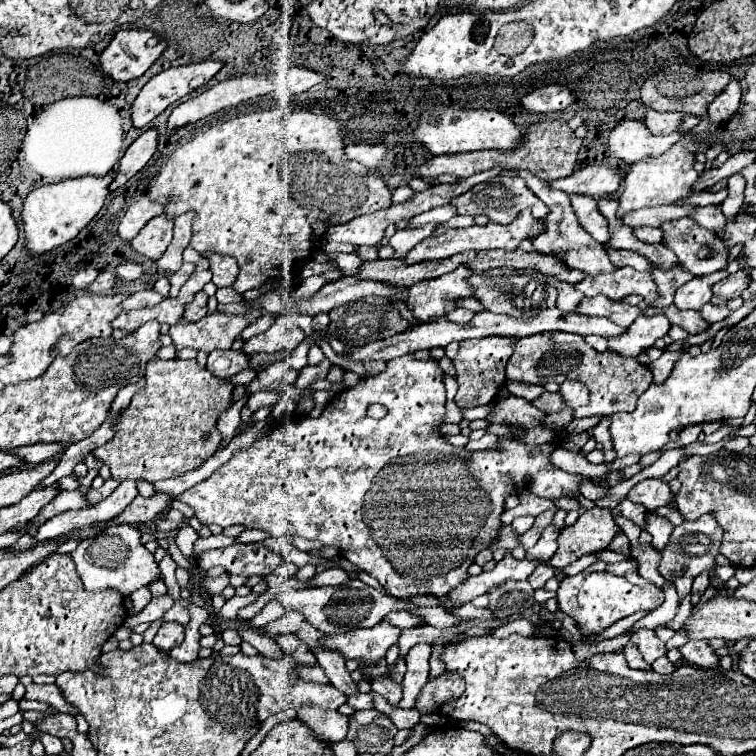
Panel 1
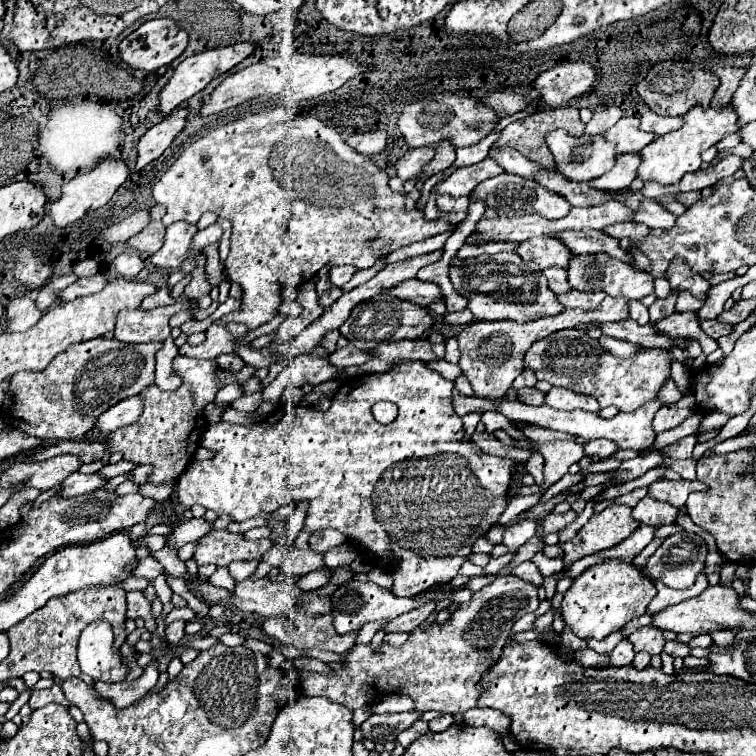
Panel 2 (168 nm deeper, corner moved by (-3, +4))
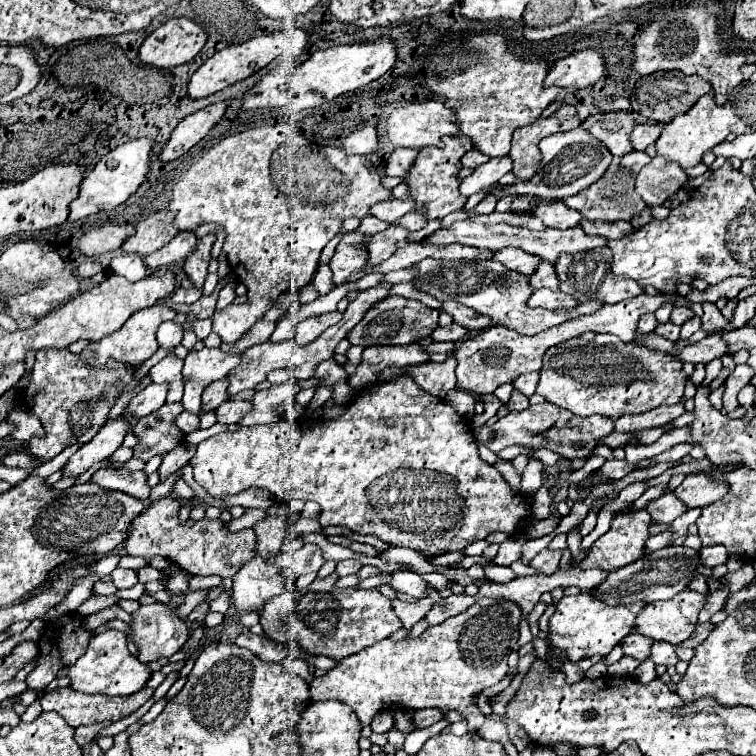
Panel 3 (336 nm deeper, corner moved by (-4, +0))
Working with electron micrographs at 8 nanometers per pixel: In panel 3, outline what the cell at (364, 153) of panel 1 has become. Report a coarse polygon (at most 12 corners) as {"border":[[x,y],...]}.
{"border":[[375,127],[347,135],[343,149],[349,155],[375,153]]}

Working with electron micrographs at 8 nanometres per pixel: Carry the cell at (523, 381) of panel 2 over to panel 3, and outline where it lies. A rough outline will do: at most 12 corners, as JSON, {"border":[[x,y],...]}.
{"border":[[525,373],[515,379],[515,389],[531,397],[539,375]]}

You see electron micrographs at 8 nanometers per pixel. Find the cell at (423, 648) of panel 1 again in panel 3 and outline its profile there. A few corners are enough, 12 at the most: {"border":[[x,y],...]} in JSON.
{"border":[[379,711],[373,717],[371,729],[385,733],[393,729],[393,713]]}

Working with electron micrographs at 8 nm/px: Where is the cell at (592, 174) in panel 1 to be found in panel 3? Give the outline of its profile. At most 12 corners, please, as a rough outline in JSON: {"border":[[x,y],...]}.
{"border":[[645,151],[621,157],[621,167],[639,173],[651,157]]}

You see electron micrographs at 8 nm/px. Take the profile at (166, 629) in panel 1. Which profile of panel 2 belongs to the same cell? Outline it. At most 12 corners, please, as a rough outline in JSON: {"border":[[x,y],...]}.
{"border":[[184,621],[166,625],[166,639],[178,645],[184,637]]}

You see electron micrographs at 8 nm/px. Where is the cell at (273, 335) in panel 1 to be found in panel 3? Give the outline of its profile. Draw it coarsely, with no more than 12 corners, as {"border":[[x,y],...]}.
{"border":[[339,311],[297,325],[295,341],[307,345],[341,319]]}

